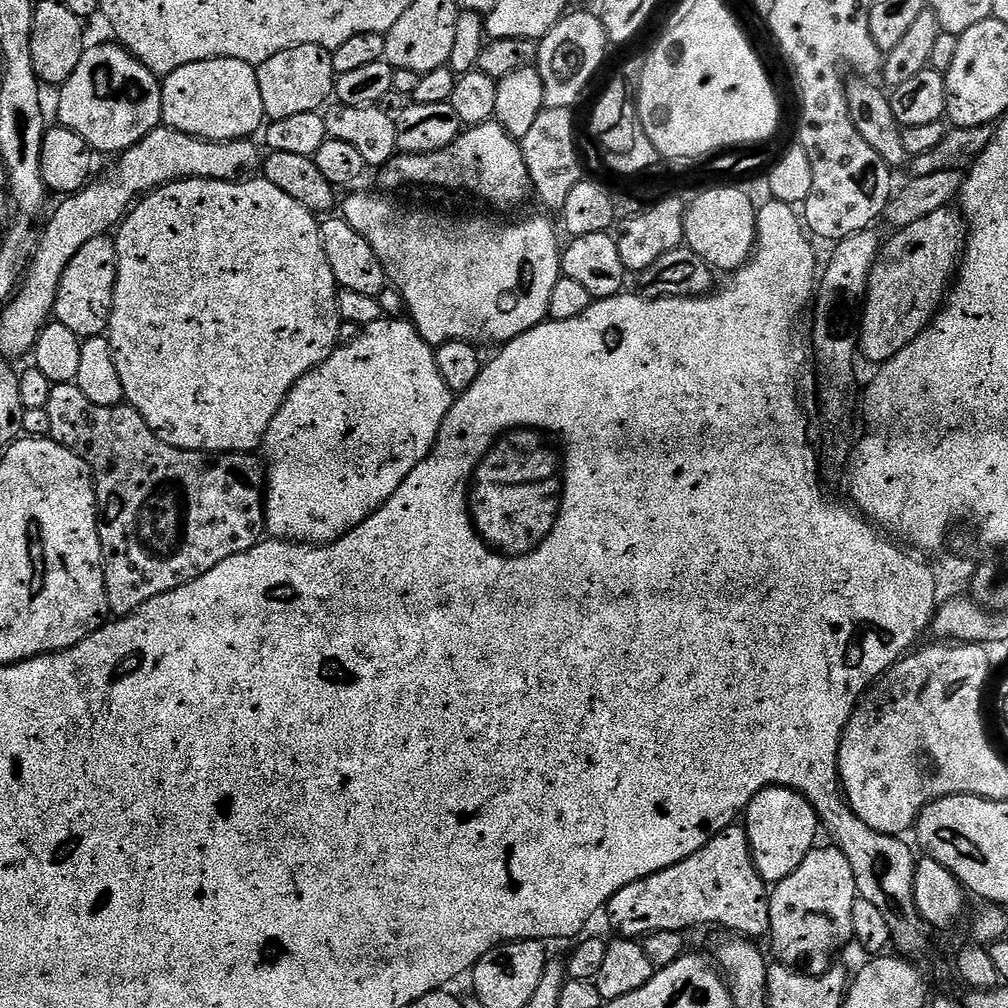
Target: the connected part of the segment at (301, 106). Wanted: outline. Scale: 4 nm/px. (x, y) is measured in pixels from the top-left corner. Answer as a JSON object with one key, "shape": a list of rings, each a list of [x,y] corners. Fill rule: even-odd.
{"shape":[[[294,46],[290,50],[282,50],[282,54],[274,54],[274,58],[266,58],[266,62],[256,68],[256,77],[258,90],[262,90],[264,115],[273,121],[290,118],[294,114],[320,112],[333,99],[337,75],[329,49]]]}

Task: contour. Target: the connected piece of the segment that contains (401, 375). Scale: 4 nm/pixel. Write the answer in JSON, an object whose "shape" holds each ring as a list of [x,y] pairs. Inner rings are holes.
{"shape":[[[381,318],[370,326],[366,326],[358,334],[356,340],[341,343],[332,351],[332,356],[326,358],[326,362],[319,364],[314,370],[310,370],[299,382],[292,387],[288,397],[282,402],[274,422],[264,435],[262,456],[266,461],[266,499],[264,501],[264,522],[269,537],[281,540],[291,540],[297,544],[315,544],[323,546],[333,544],[335,540],[341,540],[352,528],[358,527],[370,514],[377,512],[402,486],[402,482],[430,454],[430,450],[436,444],[438,430],[442,430],[442,422],[446,414],[453,406],[454,394],[450,386],[446,386],[446,378],[438,374],[438,362],[433,345],[428,344],[418,334],[415,324],[411,319],[388,320]]]}

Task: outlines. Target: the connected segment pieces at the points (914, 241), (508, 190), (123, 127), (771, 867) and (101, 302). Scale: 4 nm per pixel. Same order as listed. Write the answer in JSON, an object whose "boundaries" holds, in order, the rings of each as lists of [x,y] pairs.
{"boundaries":[[[[944,207],[936,213],[926,214],[924,218],[913,222],[905,228],[897,228],[891,233],[889,240],[883,241],[879,259],[872,267],[868,279],[868,292],[862,301],[862,319],[858,324],[858,348],[873,366],[884,364],[898,350],[910,346],[918,334],[927,330],[929,324],[936,319],[957,275],[966,247],[966,221],[959,211]]],[[[489,122],[465,127],[453,144],[430,154],[397,154],[392,161],[383,165],[380,180],[388,188],[400,188],[403,184],[429,184],[432,188],[449,188],[452,192],[473,192],[500,208],[512,208],[530,196],[530,181],[520,141],[514,139],[501,124]]],[[[111,43],[85,47],[82,62],[78,62],[74,74],[59,85],[60,97],[56,100],[59,127],[82,134],[97,154],[119,154],[133,148],[162,124],[161,77],[154,75],[127,48]]],[[[789,788],[762,790],[748,804],[747,816],[748,848],[752,852],[752,861],[769,886],[775,886],[782,878],[794,874],[794,870],[802,866],[802,858],[817,847],[816,831],[819,833],[822,825],[814,806],[801,792]]],[[[111,235],[90,238],[66,266],[60,279],[56,307],[55,323],[74,330],[81,338],[103,336],[108,330],[108,319],[112,313],[112,299],[116,289],[116,241]]]]}

